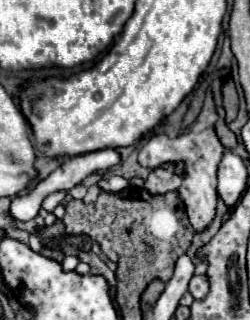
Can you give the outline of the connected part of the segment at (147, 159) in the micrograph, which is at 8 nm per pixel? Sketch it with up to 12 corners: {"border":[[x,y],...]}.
{"border":[[214,127],[154,135],[138,155],[156,169],[184,163],[178,191],[193,229],[216,215]]}

